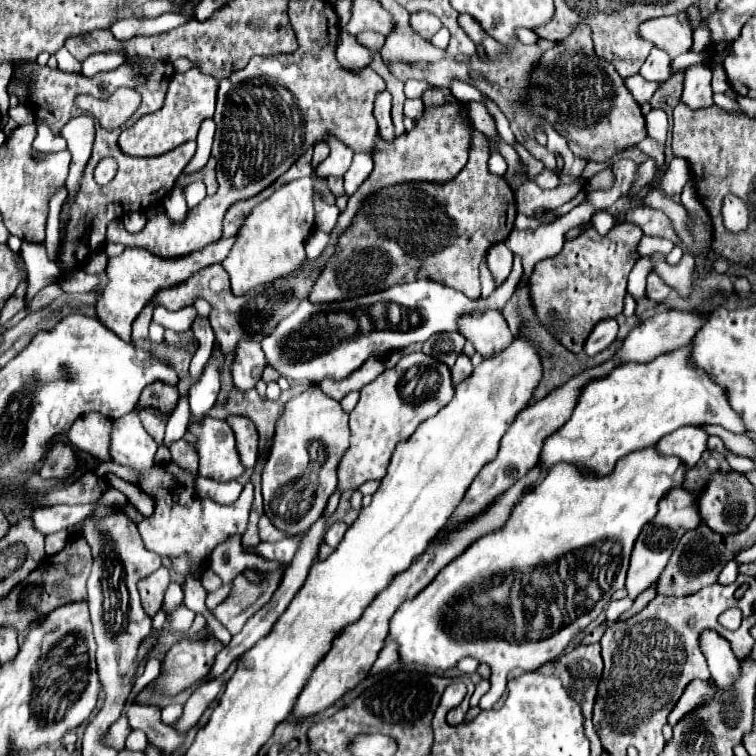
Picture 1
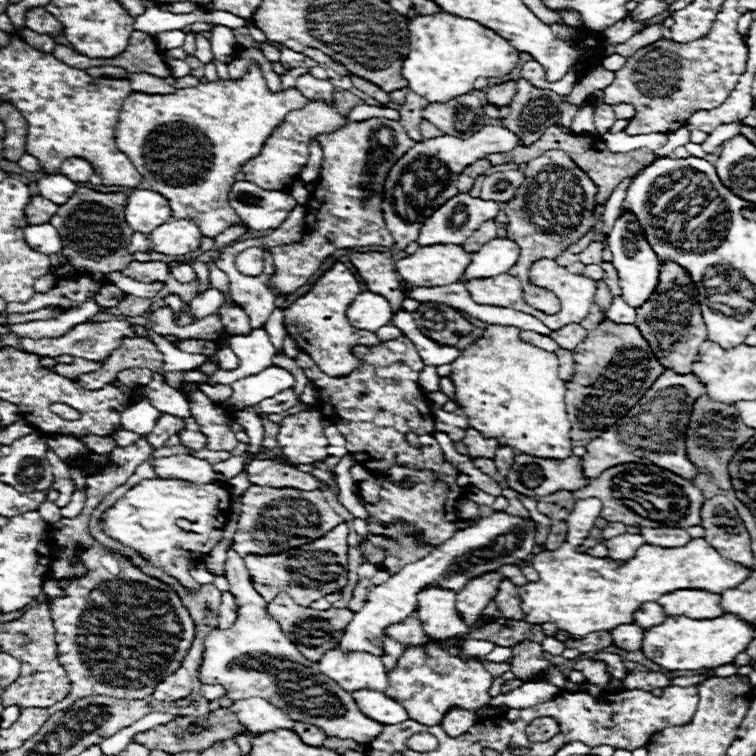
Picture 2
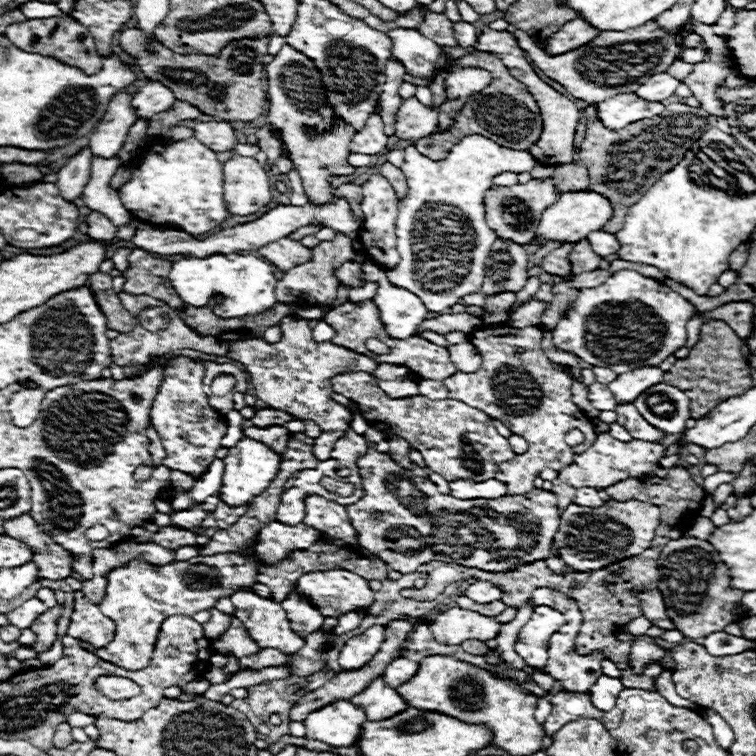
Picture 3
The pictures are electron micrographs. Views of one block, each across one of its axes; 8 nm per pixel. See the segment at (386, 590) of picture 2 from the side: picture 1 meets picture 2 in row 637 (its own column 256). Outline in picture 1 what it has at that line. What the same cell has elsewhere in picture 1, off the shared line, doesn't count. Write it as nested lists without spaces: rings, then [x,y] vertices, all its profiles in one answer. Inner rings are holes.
[[[242,340],[242,344],[236,346],[236,358],[232,364],[232,378],[236,390],[246,392],[254,388],[256,382],[262,378],[264,366],[266,358],[260,344],[254,340]]]

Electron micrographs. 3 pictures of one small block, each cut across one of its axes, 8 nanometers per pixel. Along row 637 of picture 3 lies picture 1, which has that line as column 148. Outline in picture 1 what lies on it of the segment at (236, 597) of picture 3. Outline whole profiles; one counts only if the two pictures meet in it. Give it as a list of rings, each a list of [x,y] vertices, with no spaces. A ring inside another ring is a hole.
[[[236,236],[220,238],[214,244],[208,244],[206,248],[202,248],[198,252],[190,252],[188,256],[180,256],[180,258],[160,258],[152,252],[146,252],[144,248],[126,248],[120,256],[108,258],[108,266],[106,266],[108,284],[98,294],[98,302],[96,302],[96,314],[98,314],[100,322],[106,328],[110,328],[114,334],[118,334],[124,342],[130,342],[132,322],[136,320],[136,316],[148,304],[150,296],[156,290],[180,284],[180,282],[188,280],[188,276],[192,276],[200,268],[222,262],[228,256],[234,242],[236,242]]]

